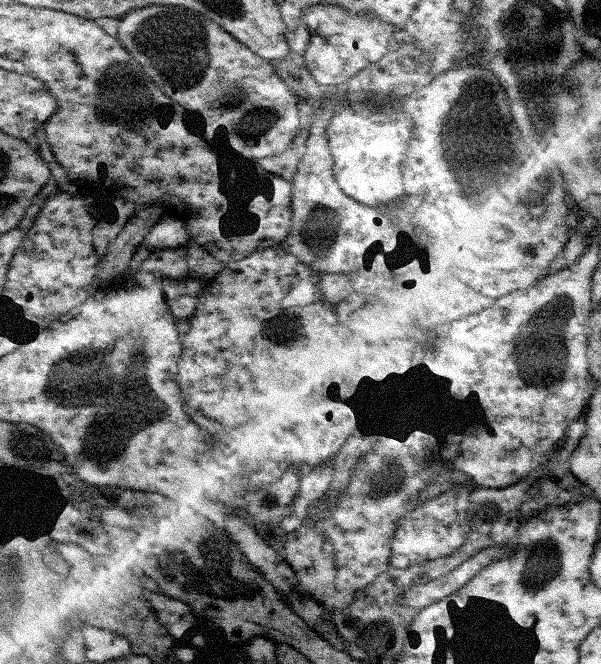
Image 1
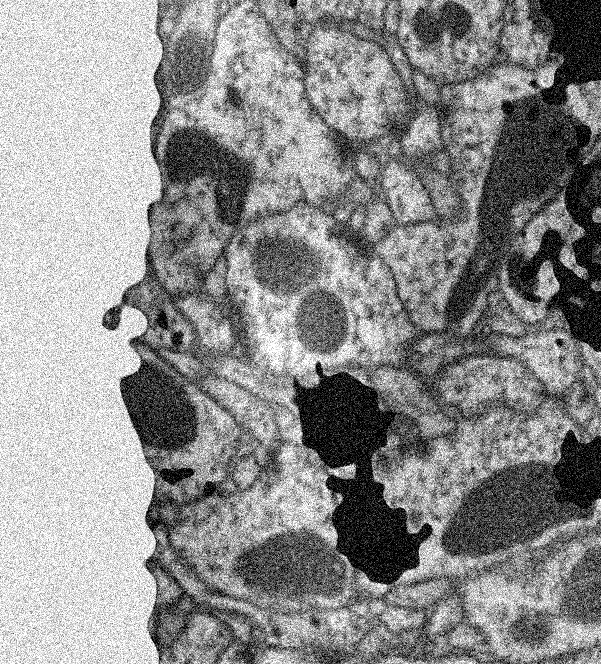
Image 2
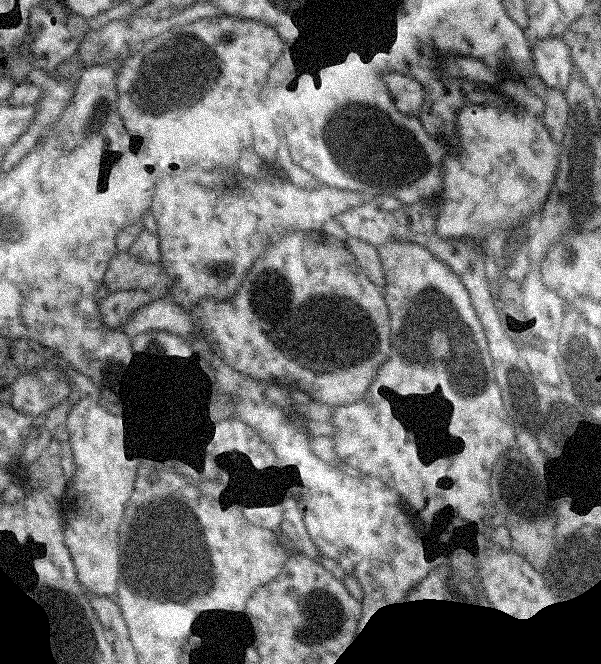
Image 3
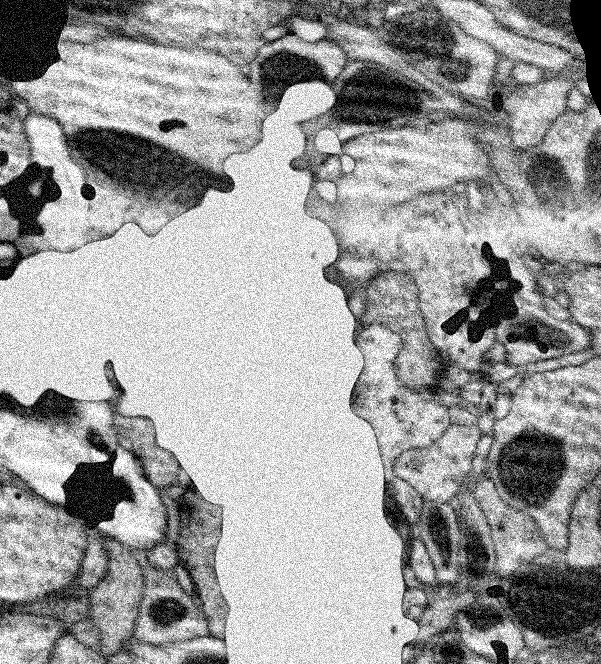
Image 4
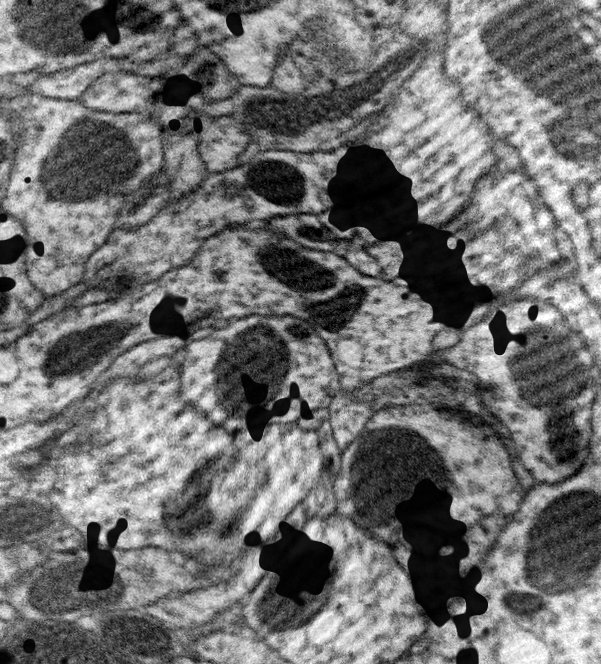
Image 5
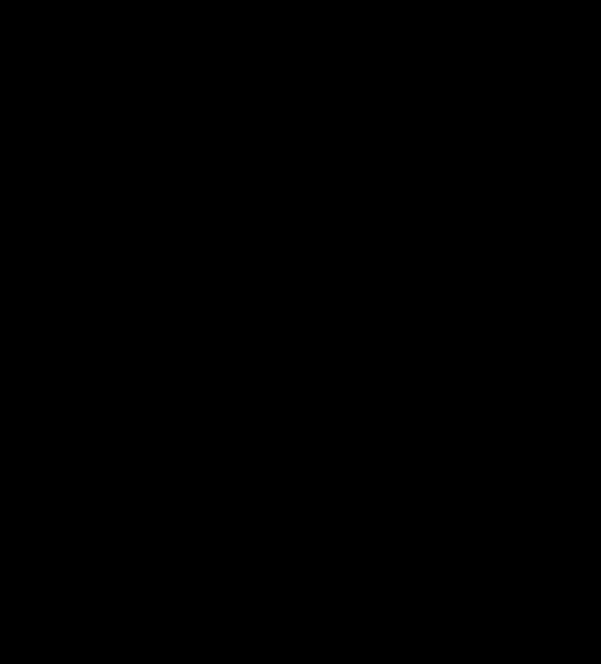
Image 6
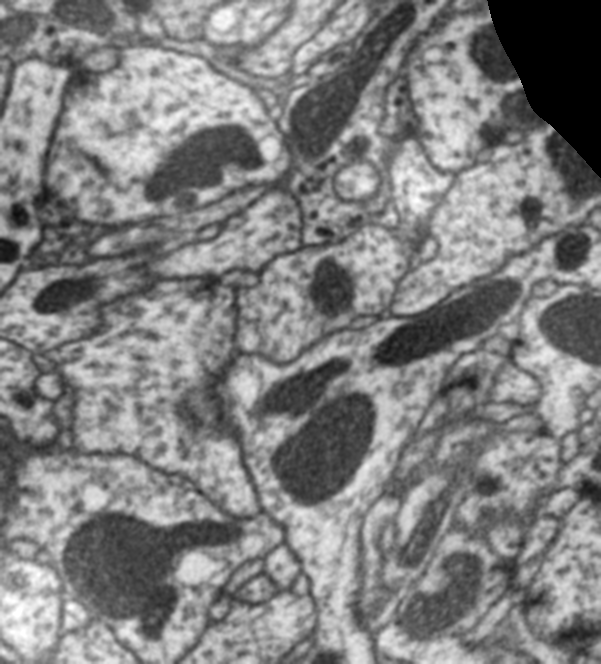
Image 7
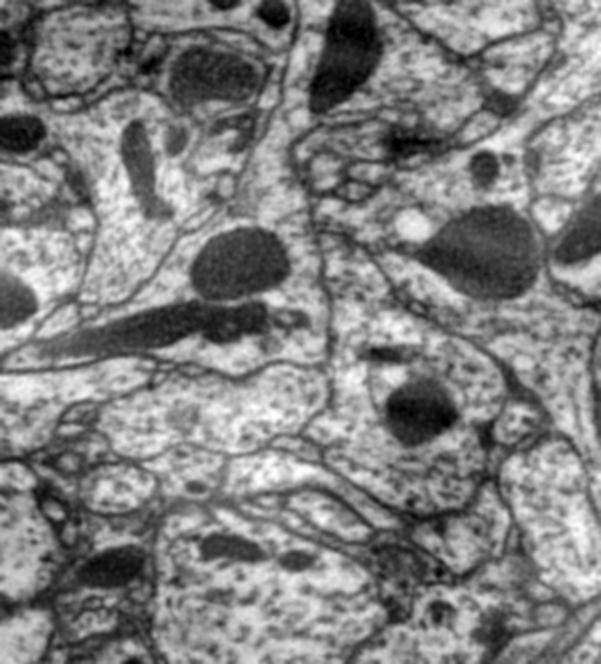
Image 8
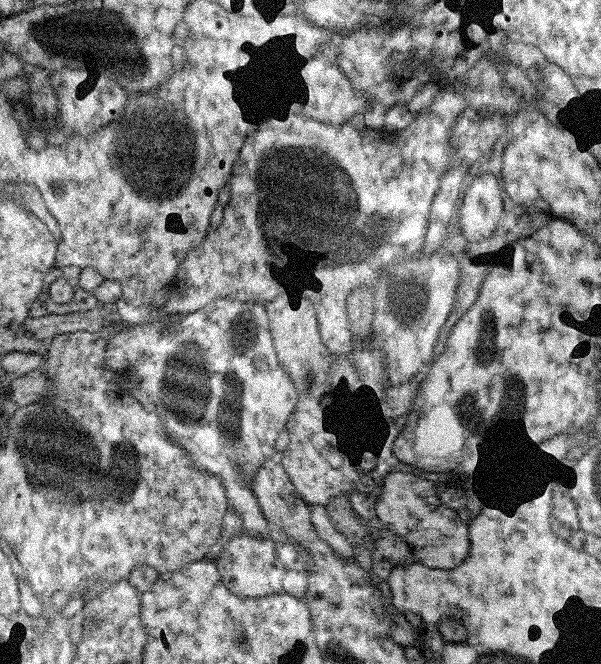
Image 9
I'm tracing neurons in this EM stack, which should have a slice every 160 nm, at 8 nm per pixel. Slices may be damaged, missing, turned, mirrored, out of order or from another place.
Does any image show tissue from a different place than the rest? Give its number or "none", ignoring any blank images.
4

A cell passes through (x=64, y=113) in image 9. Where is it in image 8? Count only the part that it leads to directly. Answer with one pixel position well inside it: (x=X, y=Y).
(x=552, y=213)

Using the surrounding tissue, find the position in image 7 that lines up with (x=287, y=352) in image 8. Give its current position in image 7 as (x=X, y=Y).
(x=277, y=377)

